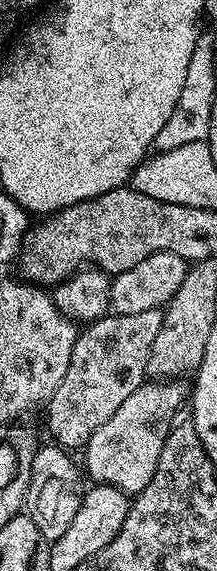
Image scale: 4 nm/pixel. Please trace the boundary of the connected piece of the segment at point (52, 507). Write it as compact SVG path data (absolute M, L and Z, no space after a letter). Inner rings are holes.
M54 443L46 444L40 444L35 450L25 509L33 523L37 523L37 531L41 531L41 535L48 543L54 543L61 539L61 535L65 535L69 523L73 523L73 515L77 515L77 507L81 507L85 484L83 485L84 478L81 476L80 466L78 469L71 458L74 456Z

